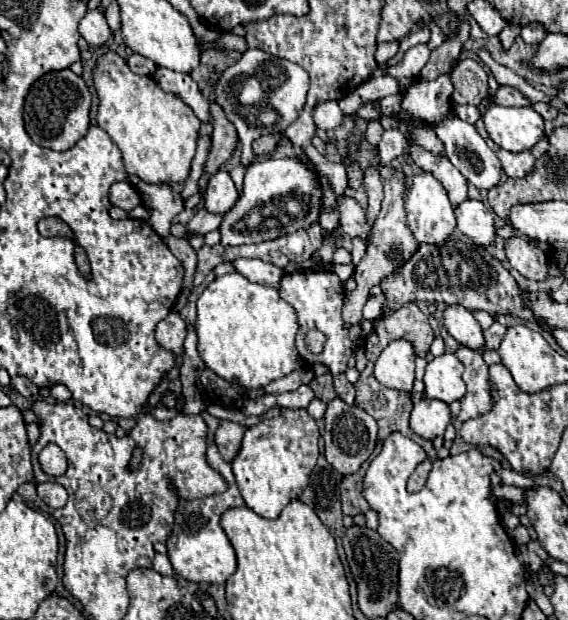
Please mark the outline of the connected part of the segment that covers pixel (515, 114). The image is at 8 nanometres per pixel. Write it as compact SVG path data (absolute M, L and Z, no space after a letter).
M492 103L484 123L490 139L512 153L528 151L544 137L544 119L532 107L502 107Z

